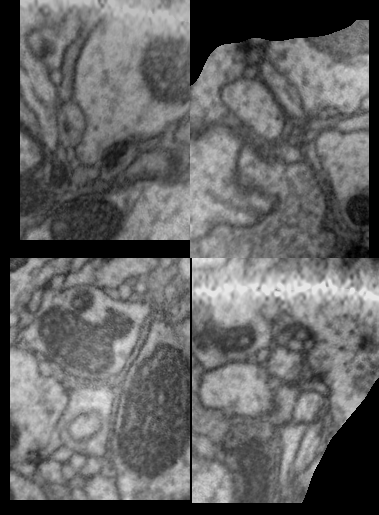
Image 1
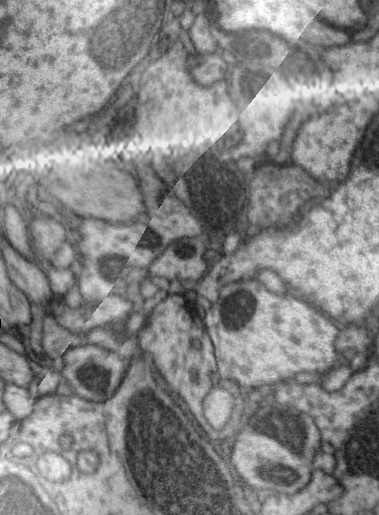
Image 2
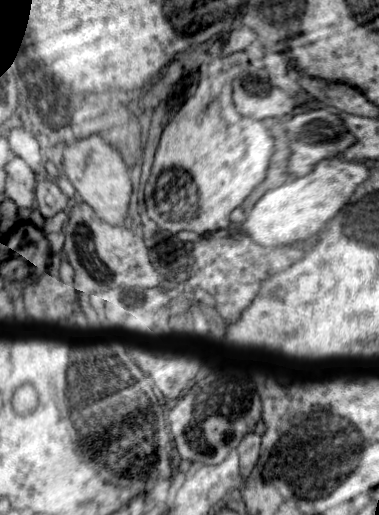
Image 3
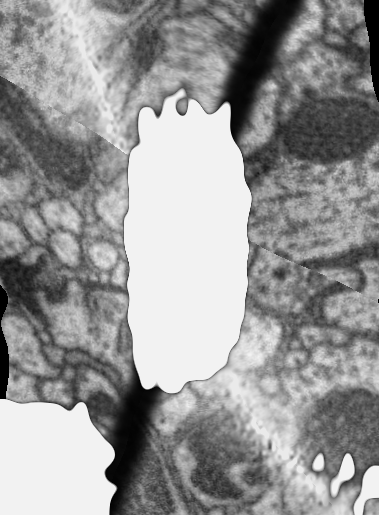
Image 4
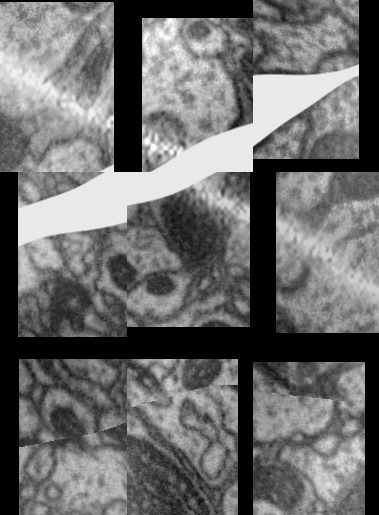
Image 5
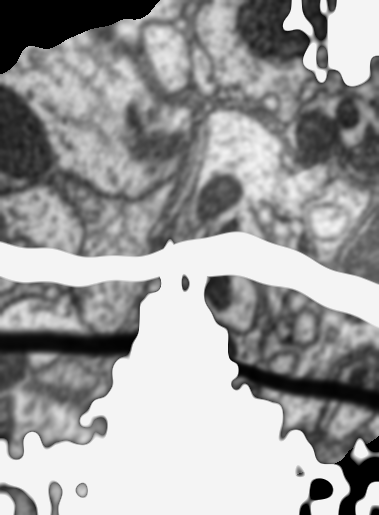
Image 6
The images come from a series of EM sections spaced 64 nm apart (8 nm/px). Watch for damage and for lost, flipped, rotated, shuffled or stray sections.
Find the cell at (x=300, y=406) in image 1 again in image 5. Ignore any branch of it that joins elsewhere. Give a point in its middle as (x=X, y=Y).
(x=46, y=256)

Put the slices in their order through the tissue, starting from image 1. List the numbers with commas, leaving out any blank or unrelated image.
1, 6, 4, 3, 5, 2

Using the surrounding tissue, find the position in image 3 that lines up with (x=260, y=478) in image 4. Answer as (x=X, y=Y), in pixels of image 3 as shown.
(x=227, y=438)

